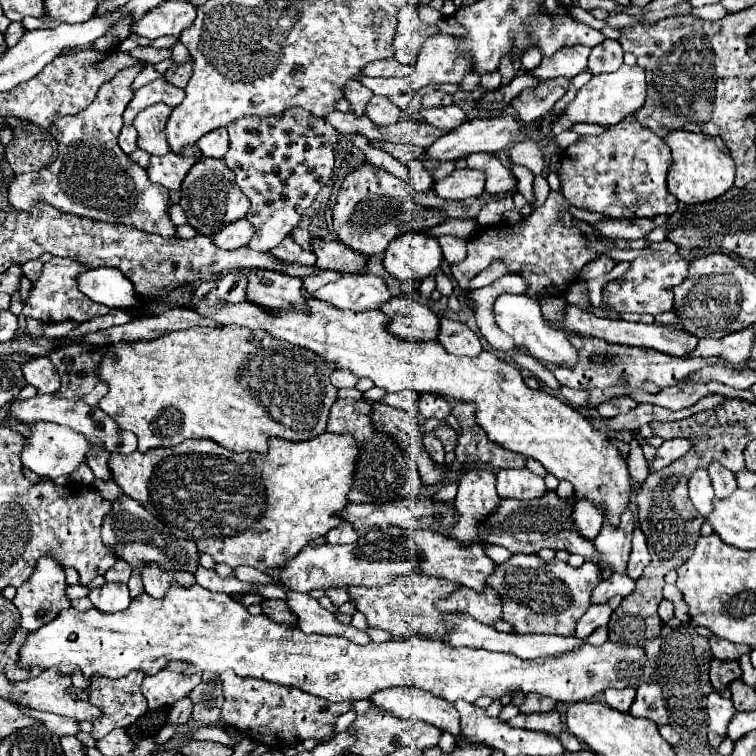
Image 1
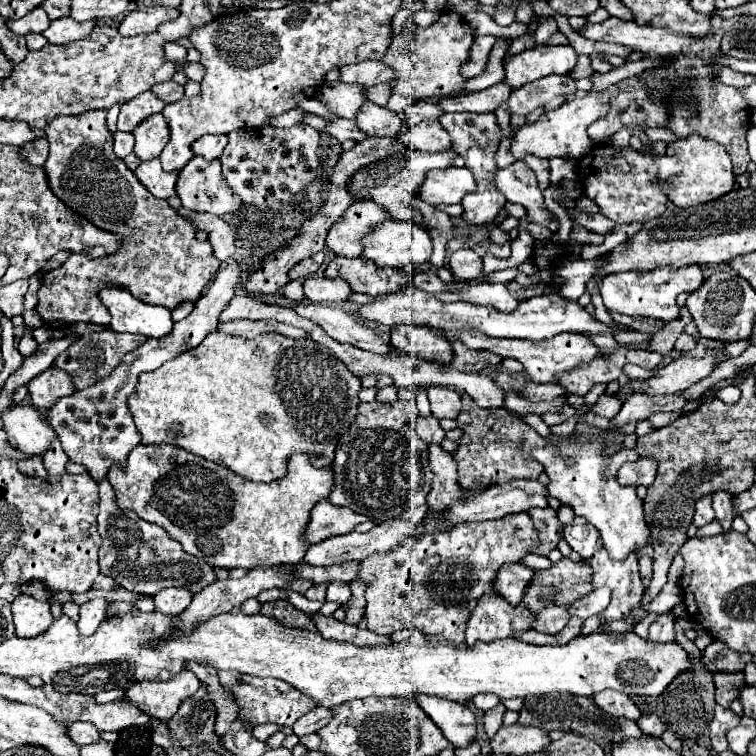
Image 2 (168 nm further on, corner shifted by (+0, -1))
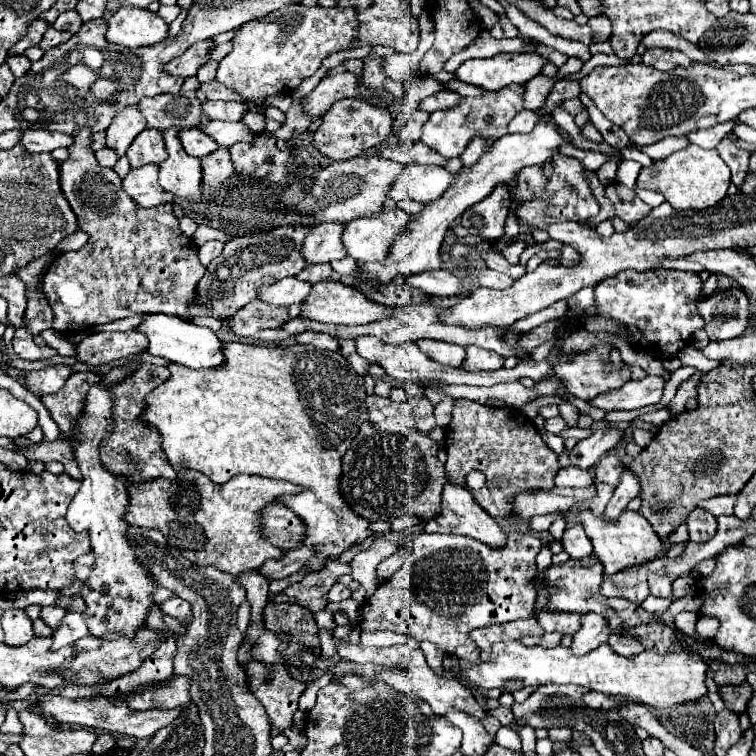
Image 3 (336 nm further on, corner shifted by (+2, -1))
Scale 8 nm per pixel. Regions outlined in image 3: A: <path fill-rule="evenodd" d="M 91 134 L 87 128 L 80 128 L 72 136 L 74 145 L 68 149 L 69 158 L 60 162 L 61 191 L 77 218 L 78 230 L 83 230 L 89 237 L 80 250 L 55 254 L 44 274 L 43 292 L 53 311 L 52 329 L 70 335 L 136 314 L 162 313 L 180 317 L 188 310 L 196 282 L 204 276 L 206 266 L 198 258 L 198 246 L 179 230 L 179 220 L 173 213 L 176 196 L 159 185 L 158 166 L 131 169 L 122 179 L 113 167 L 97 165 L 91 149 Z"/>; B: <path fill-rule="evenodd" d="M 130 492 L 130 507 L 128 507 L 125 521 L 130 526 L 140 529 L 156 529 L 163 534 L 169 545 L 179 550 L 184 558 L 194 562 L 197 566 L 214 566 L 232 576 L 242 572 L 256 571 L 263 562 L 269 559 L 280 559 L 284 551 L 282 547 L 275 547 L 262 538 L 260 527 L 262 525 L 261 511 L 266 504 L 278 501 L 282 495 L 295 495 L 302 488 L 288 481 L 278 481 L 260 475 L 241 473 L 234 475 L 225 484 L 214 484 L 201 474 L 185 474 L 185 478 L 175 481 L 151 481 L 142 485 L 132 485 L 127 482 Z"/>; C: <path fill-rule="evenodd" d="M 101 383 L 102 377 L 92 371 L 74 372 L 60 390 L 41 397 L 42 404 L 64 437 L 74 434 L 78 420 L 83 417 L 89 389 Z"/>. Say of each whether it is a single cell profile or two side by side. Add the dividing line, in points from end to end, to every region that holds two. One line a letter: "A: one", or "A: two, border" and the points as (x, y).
A: two, border (122, 179), (120, 184), (123, 191), (140, 207), (146, 208), (165, 201), (173, 203)
B: one
C: one

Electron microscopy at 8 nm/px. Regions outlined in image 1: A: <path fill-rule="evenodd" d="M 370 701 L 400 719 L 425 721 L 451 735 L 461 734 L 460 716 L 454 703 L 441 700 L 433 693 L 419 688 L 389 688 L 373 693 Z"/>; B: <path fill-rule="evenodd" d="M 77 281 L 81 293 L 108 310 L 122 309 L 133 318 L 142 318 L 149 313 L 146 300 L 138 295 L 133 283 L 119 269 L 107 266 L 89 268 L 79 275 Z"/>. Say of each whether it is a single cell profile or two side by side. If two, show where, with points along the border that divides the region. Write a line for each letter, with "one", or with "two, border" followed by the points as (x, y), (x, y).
A: one
B: one

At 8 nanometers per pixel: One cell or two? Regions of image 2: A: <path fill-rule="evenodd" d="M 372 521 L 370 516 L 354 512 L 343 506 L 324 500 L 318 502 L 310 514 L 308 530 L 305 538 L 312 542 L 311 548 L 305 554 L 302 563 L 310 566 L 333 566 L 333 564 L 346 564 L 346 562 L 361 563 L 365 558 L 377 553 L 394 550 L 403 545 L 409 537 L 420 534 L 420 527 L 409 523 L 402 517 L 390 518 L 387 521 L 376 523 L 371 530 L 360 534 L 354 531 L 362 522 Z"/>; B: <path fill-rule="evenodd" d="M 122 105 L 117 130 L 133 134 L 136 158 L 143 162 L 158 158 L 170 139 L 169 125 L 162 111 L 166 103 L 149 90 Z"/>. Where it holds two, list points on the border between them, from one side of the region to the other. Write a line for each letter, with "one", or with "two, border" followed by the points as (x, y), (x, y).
A: two, border (353, 531), (330, 535), (312, 544)
B: two, border (162, 111), (156, 111), (145, 117), (132, 130), (132, 133)

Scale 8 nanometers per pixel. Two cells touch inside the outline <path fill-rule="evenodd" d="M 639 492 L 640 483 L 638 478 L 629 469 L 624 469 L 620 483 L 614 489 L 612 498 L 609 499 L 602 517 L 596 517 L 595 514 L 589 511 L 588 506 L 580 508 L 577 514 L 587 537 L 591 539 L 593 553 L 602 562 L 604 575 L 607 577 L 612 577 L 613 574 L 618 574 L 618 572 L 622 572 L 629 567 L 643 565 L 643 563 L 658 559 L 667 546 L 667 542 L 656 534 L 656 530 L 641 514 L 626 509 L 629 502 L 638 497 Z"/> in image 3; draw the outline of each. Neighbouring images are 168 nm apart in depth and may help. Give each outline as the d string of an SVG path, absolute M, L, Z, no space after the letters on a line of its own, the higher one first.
M624 469L620 483L614 489L612 498L609 499L607 507L605 507L602 518L608 523L615 523L620 518L620 514L626 510L629 502L633 498L638 497L640 492L640 483L635 474L629 469Z
M588 506L580 508L577 517L583 525L587 537L591 539L593 553L602 562L604 575L607 577L612 577L613 574L618 574L629 567L643 565L643 563L658 559L667 546L667 542L656 534L656 530L641 514L629 509L624 510L615 523L608 523L602 517L596 517L589 511Z

